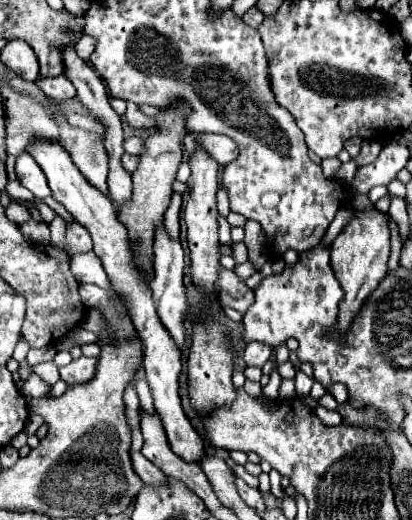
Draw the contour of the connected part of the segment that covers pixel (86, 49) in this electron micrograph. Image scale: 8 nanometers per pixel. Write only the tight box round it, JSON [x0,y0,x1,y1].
[75,35,97,61]

